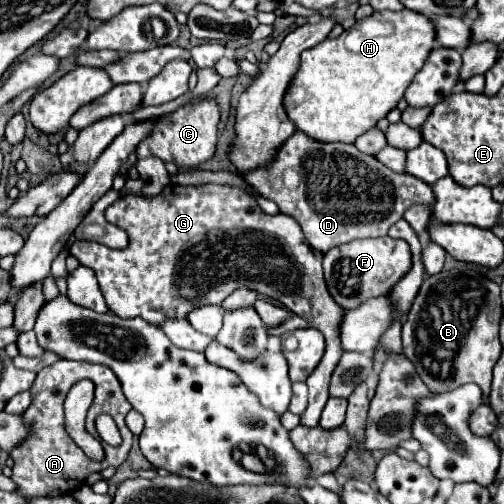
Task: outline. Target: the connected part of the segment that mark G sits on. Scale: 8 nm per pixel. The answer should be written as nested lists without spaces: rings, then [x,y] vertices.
[[[168,184],[154,198],[120,196],[114,204],[106,208],[106,220],[126,230],[130,240],[126,248],[114,250],[98,242],[74,240],[70,252],[80,260],[82,266],[88,266],[96,272],[108,310],[120,318],[140,316],[150,324],[160,326],[166,318],[186,318],[188,312],[200,306],[220,304],[236,288],[252,288],[258,294],[278,300],[290,312],[304,316],[304,320],[312,320],[312,326],[318,328],[326,338],[326,352],[320,364],[316,366],[316,370],[306,380],[310,390],[310,400],[306,412],[302,414],[300,424],[318,426],[320,412],[330,396],[328,394],[330,376],[344,352],[340,348],[340,316],[344,316],[344,312],[328,294],[324,272],[322,272],[322,254],[316,252],[310,244],[306,244],[302,228],[300,224],[296,224],[296,220],[292,220],[292,216],[286,214],[270,216],[262,212],[258,202],[252,200],[252,196],[240,188],[220,186],[220,184],[204,184],[204,186]]]

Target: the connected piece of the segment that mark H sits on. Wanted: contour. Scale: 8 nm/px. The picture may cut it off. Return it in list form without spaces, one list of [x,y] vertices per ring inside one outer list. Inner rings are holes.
[[[406,8],[362,18],[338,38],[326,38],[302,54],[300,70],[284,96],[288,118],[320,142],[354,142],[396,108],[432,46],[436,26],[430,16]]]

